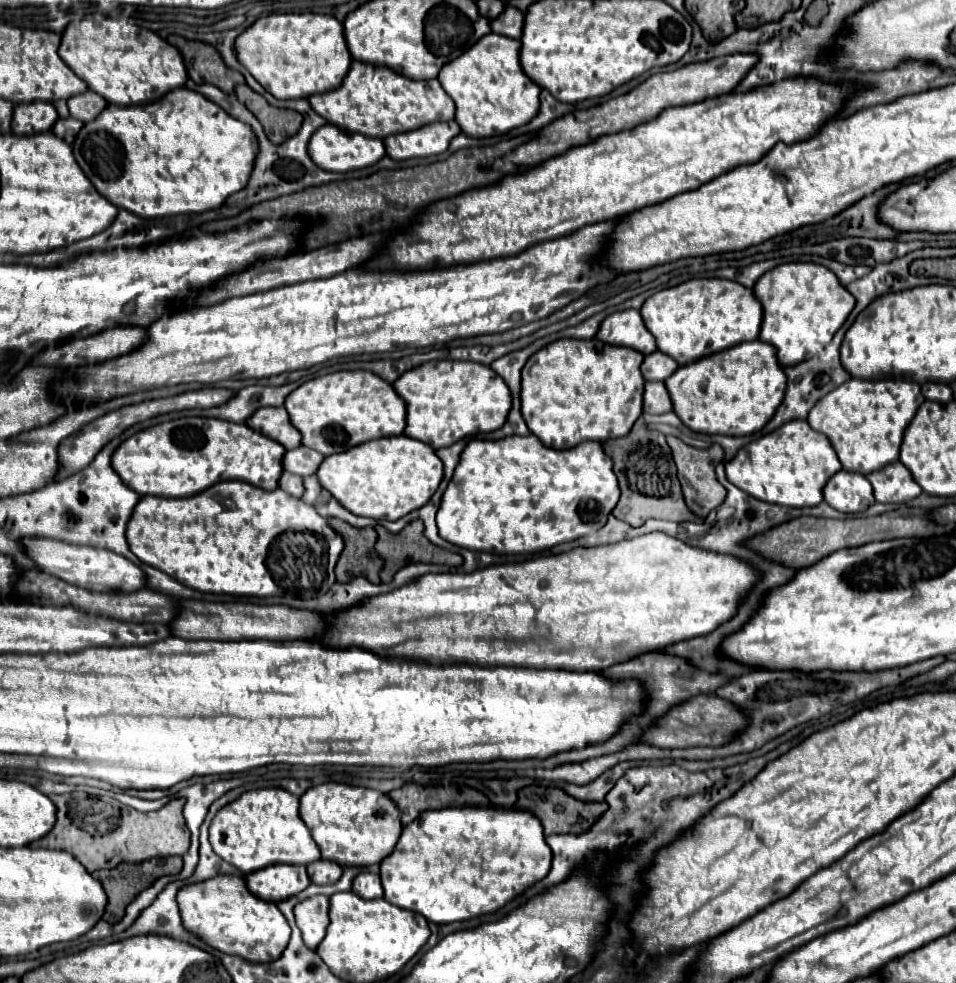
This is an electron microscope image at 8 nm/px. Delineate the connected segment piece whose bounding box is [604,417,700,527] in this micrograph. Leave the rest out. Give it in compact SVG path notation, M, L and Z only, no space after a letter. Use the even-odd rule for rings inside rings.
M640 417L632 431L620 439L604 441L604 451L614 461L614 473L620 483L620 501L614 507L614 515L632 527L642 525L646 519L668 519L668 521L700 521L684 503L684 495L676 477L676 465L672 461L670 447L660 431L650 431Z

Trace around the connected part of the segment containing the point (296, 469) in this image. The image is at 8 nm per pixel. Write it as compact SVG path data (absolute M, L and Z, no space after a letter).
M302 445L302 447L296 447L292 451L286 451L284 469L294 473L294 475L308 477L308 475L314 475L318 471L322 461L324 461L324 457L318 451Z

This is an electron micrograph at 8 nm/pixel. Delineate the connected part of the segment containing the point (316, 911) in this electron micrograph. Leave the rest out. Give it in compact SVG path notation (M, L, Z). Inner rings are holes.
M324 895L304 899L302 903L298 903L294 907L296 925L302 933L306 947L316 949L320 945L320 941L324 939L326 927L330 923L328 921L328 909L330 909L330 899Z

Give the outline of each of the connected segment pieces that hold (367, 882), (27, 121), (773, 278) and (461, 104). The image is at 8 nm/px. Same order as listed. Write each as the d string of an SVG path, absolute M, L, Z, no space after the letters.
M360 873L354 879L352 891L358 893L358 897L362 897L362 899L380 899L382 897L380 877L374 873Z
M26 103L14 107L12 133L14 135L34 135L44 133L56 123L58 115L52 103Z
M784 263L766 271L754 285L754 295L764 307L760 341L776 347L780 365L788 367L818 355L844 325L856 299L838 281L834 271L818 263Z
M484 35L466 55L454 59L454 63L446 63L442 67L438 81L444 91L452 95L456 103L456 121L462 131L470 137L494 137L504 135L506 131L526 125L536 113L540 105L540 87L530 81L518 65L520 41L508 39L502 35Z

